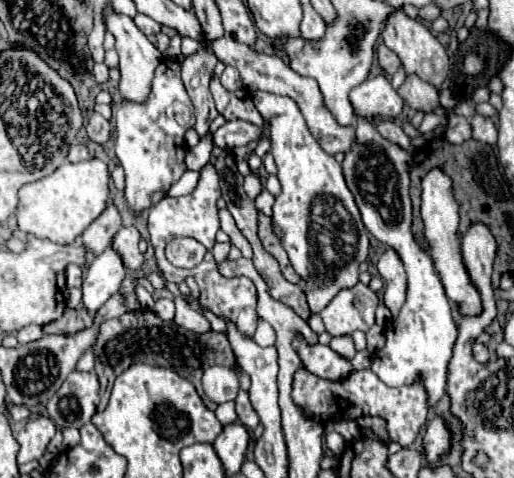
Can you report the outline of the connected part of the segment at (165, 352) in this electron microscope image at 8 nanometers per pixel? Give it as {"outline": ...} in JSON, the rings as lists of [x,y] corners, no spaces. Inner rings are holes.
{"outline":[[[151,310],[125,312],[121,318],[105,320],[101,324],[99,338],[95,342],[95,358],[97,358],[97,364],[101,366],[97,376],[99,376],[99,382],[101,382],[101,396],[105,400],[109,400],[109,392],[111,392],[115,376],[123,368],[131,366],[133,362],[143,362],[143,364],[159,364],[163,368],[173,368],[183,378],[191,380],[195,384],[195,388],[199,390],[199,394],[201,394],[201,398],[203,398],[203,402],[209,410],[215,410],[217,404],[201,392],[203,370],[213,366],[213,364],[221,364],[221,366],[227,366],[227,368],[235,366],[235,354],[231,352],[227,334],[207,330],[207,332],[195,336],[193,332],[189,332],[185,328],[181,328],[181,334],[179,334],[179,328],[177,328],[175,322],[165,322]],[[101,374],[105,374],[105,376],[101,376]]]}

